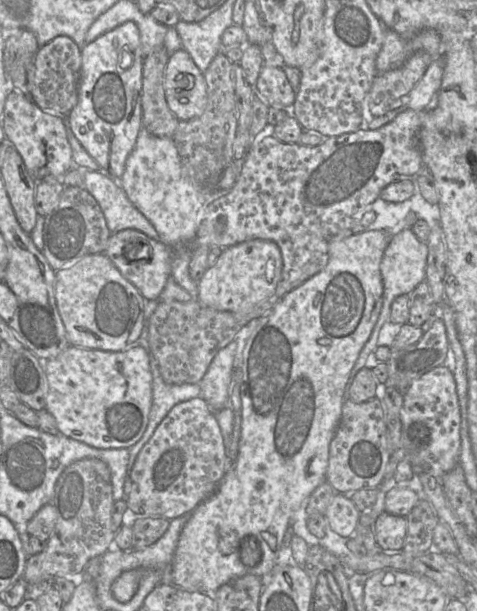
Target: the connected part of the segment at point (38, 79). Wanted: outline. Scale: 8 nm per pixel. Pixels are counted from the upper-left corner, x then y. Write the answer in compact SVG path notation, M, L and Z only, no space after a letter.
M58 36L34 55L34 82L29 97L44 112L67 117L78 101L81 48L68 36Z

